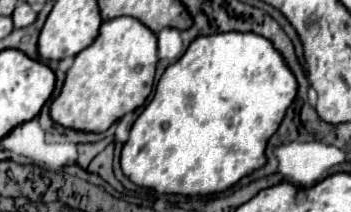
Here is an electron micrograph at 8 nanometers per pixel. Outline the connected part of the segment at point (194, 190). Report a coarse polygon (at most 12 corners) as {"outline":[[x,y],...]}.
{"outline":[[253,32],[199,36],[121,150],[159,194],[265,164],[297,94]]}

